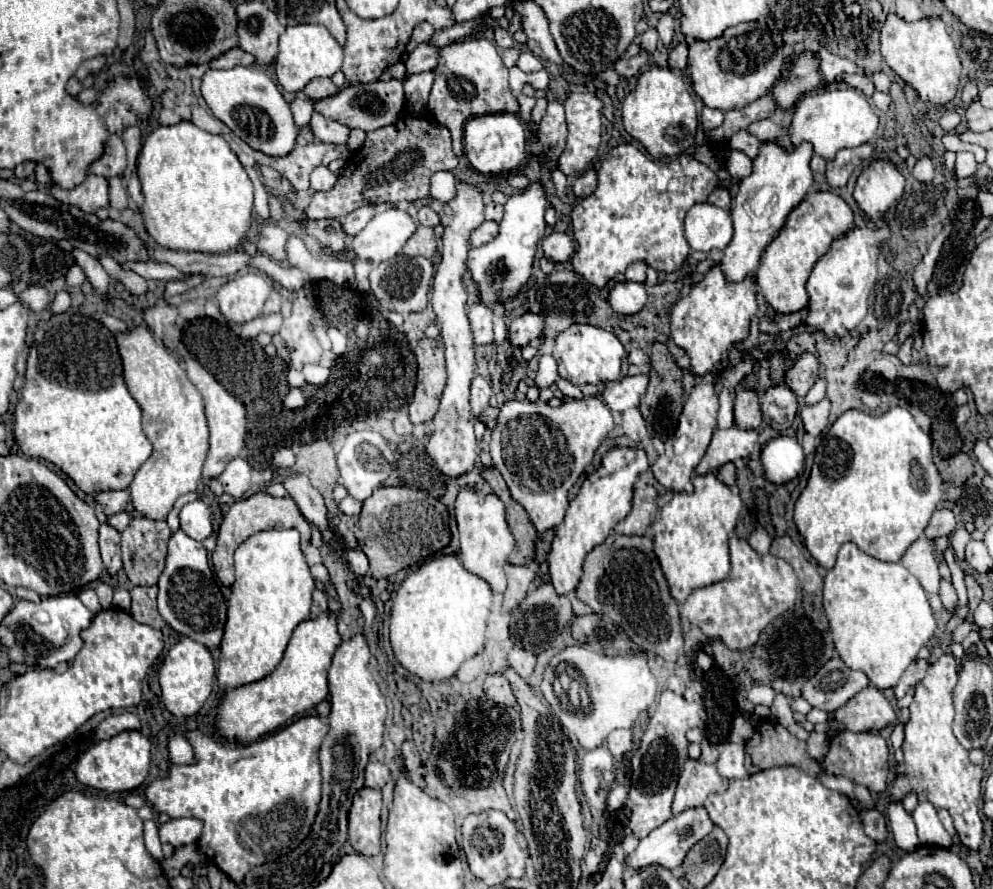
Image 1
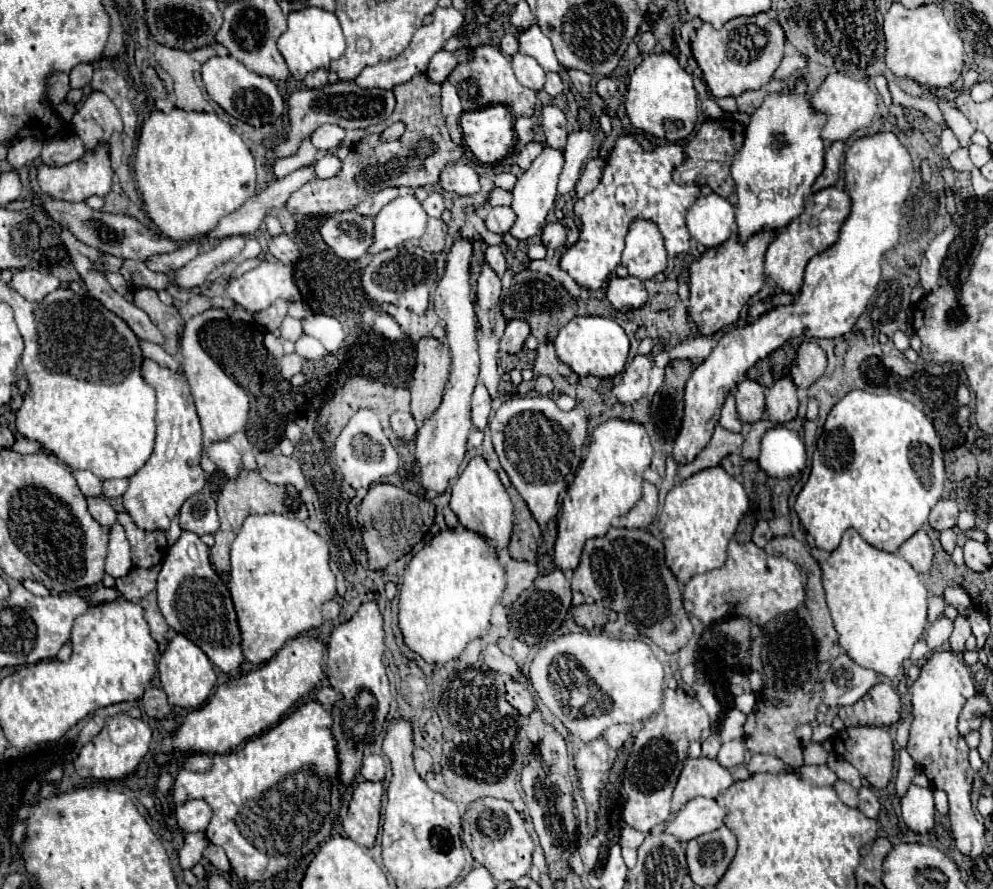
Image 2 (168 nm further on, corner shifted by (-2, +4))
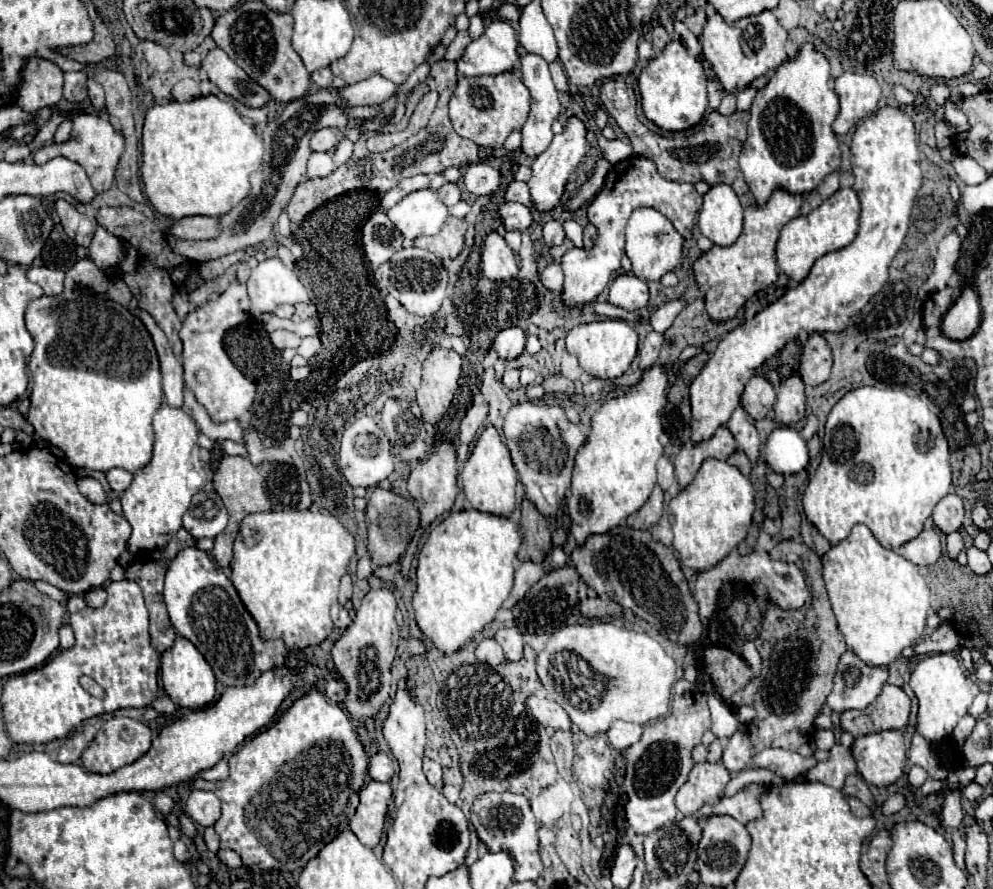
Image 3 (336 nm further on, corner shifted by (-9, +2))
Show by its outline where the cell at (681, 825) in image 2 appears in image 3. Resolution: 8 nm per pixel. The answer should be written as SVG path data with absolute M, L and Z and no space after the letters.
M761 784L745 786L741 792L737 792L731 798L719 798L713 804L703 804L697 812L697 818L699 822L707 822L711 816L731 816L741 824L747 824L749 820L755 820L761 816L759 798L763 792L765 792L765 786Z

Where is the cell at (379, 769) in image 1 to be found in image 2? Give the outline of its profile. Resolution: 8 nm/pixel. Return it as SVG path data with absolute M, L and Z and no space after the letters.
M376 754L366 756L364 762L362 762L362 770L360 770L360 774L362 774L366 780L372 780L372 782L380 782L380 780L384 780L384 774L386 774L384 758L382 758L382 756L376 756Z

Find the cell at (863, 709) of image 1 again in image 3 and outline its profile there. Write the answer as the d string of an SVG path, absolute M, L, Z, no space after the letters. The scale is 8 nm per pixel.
M885 684L883 692L873 704L863 710L845 710L841 714L841 728L853 738L869 732L905 728L911 712L909 696L893 684Z

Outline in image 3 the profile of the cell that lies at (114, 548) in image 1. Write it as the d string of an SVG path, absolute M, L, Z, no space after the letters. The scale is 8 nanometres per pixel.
M79 478L77 480L77 486L79 486L79 492L93 504L107 504L107 496L99 484L99 480L95 478Z

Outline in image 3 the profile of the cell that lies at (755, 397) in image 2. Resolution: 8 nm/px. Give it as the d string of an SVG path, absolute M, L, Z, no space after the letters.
M753 376L745 386L741 404L753 420L763 420L775 404L775 390L765 378Z

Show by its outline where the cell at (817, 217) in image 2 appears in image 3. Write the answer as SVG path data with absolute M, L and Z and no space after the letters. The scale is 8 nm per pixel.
M841 188L831 198L827 198L819 208L811 210L807 216L791 220L779 236L777 242L777 266L797 284L803 282L817 258L823 254L845 248L853 242L859 226L859 198L853 188Z

